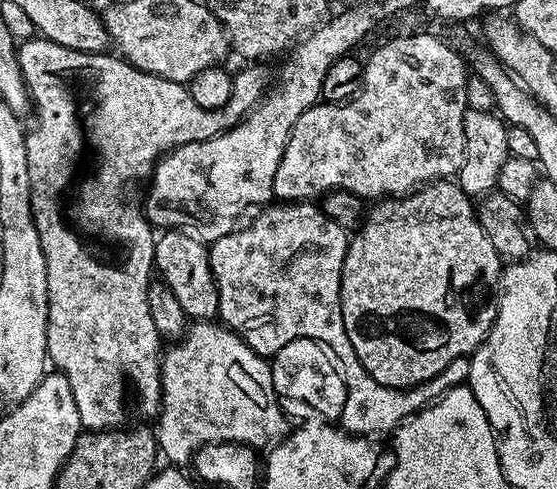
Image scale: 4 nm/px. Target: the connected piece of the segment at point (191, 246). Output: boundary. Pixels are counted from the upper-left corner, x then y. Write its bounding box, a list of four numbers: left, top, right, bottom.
[153,232,218,322]

